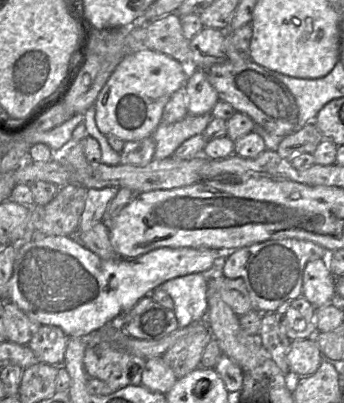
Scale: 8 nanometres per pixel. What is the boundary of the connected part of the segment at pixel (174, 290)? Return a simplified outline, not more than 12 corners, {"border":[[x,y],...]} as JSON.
{"border":[[192,273],[159,286],[179,328],[206,319],[207,279]]}

